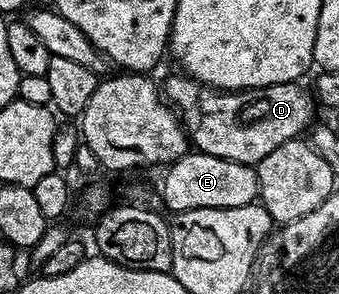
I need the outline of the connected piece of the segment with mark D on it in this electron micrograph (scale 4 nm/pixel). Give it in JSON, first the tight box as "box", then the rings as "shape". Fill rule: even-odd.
{"box":[163,75,315,166],"shape":[[[180,75],[163,81],[163,96],[173,106],[192,148],[235,163],[256,166],[275,147],[300,138],[314,124],[315,97],[296,81],[268,85],[262,89],[218,91],[194,77]]]}

